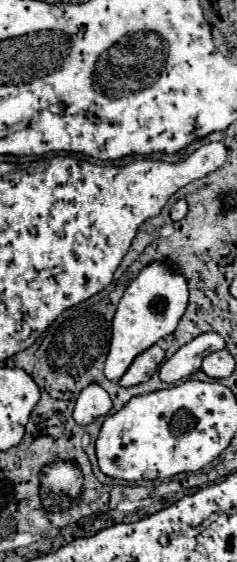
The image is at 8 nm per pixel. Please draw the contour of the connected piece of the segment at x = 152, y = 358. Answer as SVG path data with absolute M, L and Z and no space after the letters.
M158 345L150 347L148 351L140 353L134 359L134 363L130 365L130 369L124 373L124 377L118 383L122 387L132 387L132 385L148 381L154 375L154 371L158 369L158 365L162 363L162 359L164 359L164 351Z

